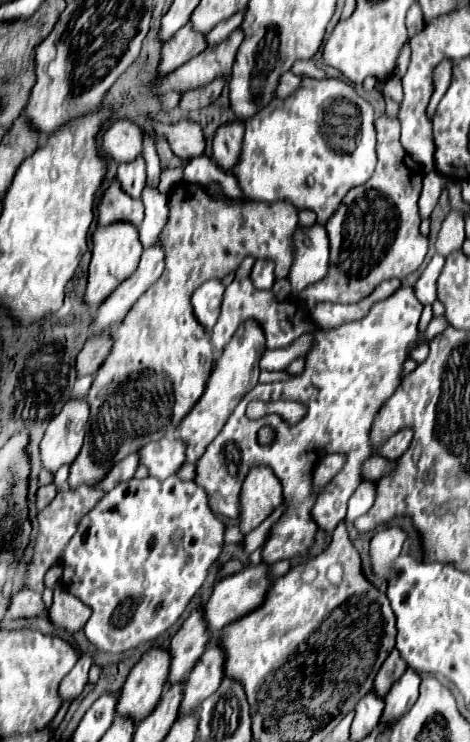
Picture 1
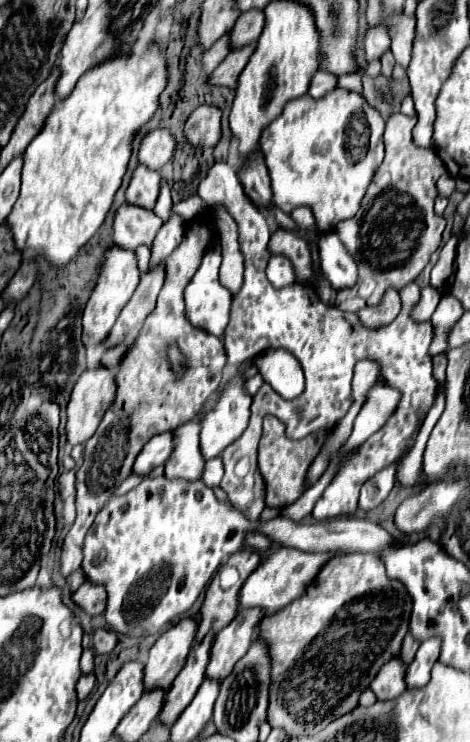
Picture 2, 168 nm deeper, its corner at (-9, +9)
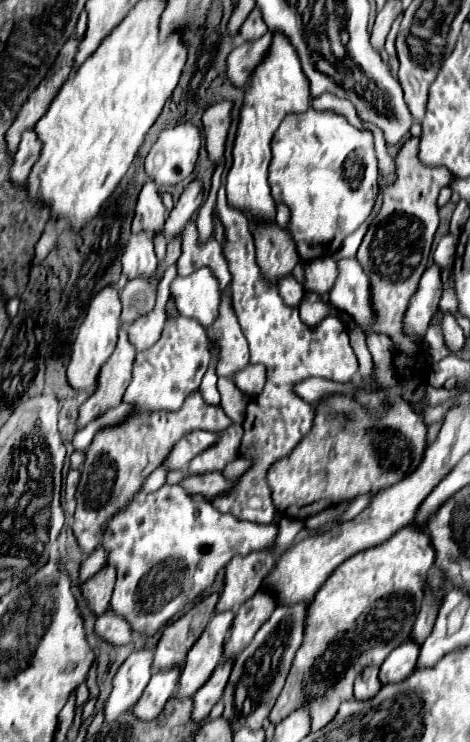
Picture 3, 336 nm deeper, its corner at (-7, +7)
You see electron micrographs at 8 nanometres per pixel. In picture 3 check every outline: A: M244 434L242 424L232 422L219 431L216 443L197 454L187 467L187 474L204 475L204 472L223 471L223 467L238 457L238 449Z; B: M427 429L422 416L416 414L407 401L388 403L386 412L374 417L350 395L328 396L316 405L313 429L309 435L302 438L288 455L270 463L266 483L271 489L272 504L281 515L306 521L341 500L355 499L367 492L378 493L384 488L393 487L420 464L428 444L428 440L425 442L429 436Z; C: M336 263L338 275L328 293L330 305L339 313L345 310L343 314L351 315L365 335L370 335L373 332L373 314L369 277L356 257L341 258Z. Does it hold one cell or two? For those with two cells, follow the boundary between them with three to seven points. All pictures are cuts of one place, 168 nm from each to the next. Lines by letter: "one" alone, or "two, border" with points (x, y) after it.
A: one
B: one
C: one

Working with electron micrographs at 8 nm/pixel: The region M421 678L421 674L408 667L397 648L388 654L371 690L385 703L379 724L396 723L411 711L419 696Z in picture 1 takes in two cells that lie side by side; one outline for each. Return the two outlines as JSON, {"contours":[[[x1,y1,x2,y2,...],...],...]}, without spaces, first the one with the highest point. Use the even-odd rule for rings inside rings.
{"contours":[[[394,648,376,674,371,692,374,692,375,697,385,699,392,685,404,675,406,669,408,669,406,661,397,648]],[[408,667,404,675,392,685,390,692,383,699,385,706,380,716,379,724,393,724,402,719,419,696,422,675]]]}

